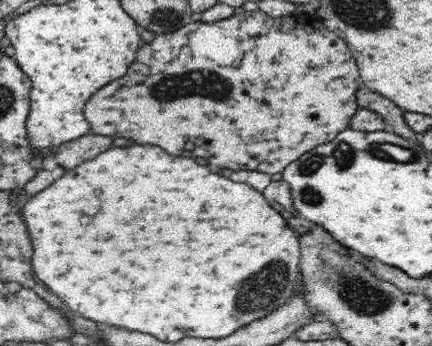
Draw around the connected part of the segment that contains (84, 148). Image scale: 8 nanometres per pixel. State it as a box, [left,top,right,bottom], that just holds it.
[54,135,114,170]

